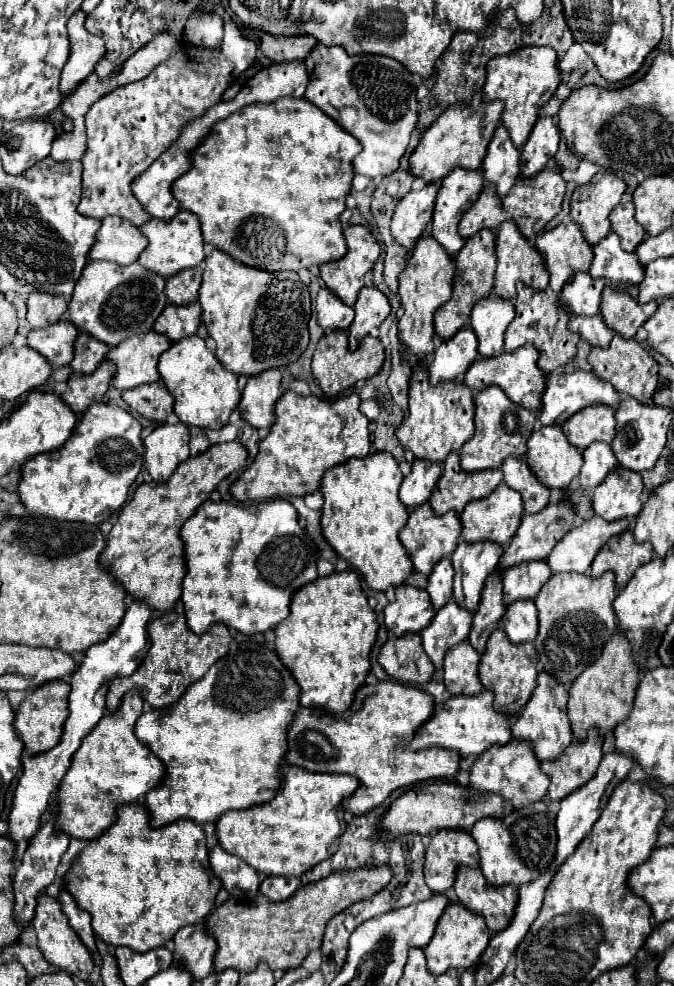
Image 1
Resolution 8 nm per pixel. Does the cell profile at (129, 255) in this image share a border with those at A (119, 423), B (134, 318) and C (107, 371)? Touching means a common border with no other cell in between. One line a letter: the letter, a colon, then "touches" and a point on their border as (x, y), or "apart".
A: apart
B: touches (111, 261)
C: apart

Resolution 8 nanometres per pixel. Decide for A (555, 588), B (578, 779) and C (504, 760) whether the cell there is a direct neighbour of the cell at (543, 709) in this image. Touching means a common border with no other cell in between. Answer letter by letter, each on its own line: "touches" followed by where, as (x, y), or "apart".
A: touches (554, 679)
B: touches (560, 754)
C: touches (531, 747)

